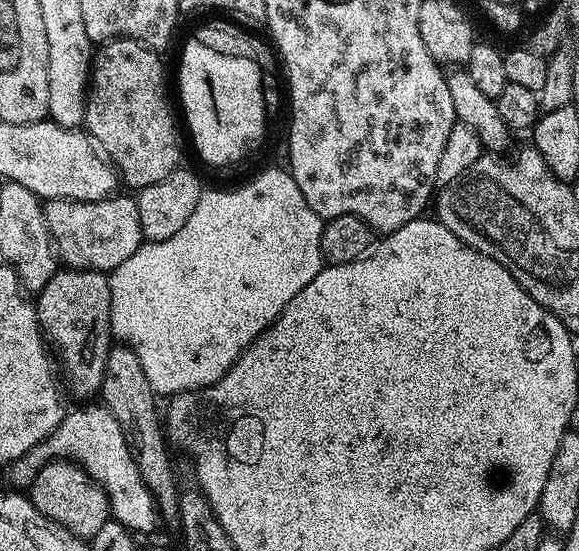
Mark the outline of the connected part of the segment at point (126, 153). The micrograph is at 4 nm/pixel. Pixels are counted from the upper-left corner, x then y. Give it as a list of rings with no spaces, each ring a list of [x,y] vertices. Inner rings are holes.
[[[111,38],[99,50],[102,51],[99,54],[97,51],[92,58],[90,81],[86,91],[86,133],[110,159],[125,185],[127,182],[128,185],[134,186],[133,188],[141,188],[169,178],[183,165],[184,134],[180,129],[180,118],[176,113],[175,103],[174,106],[170,103],[170,90],[166,87],[166,70],[158,59],[161,58],[159,51],[137,42],[135,38]]]

